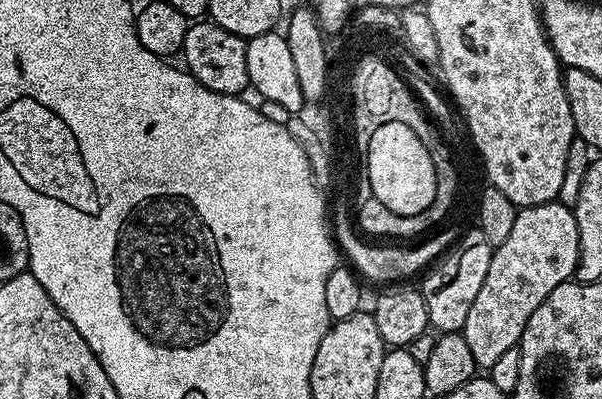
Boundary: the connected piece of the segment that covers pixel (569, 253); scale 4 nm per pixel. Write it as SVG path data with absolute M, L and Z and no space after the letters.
M557 202L537 204L531 208L518 208L516 223L513 224L508 238L491 251L488 274L484 274L484 286L472 302L460 329L464 342L472 349L472 358L479 369L489 370L508 350L519 347L528 318L556 290L556 286L567 283L575 275L578 266L578 227L573 211L567 205Z

